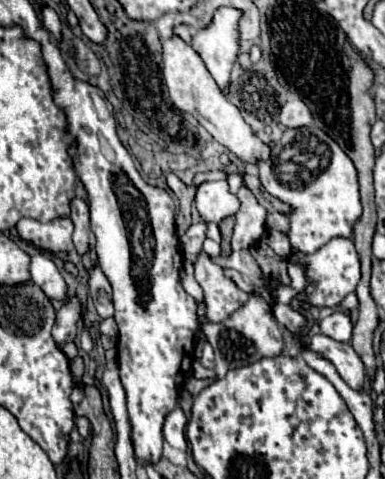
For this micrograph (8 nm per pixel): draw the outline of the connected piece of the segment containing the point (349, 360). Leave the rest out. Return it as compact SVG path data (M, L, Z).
M315 334L309 338L307 346L315 352L321 352L325 358L329 358L335 364L341 378L351 388L355 388L355 390L363 388L365 368L361 364L361 358L357 356L357 352L353 350L353 346L349 342L337 342L325 334Z

